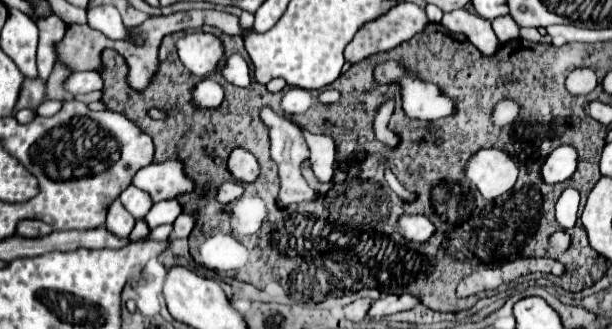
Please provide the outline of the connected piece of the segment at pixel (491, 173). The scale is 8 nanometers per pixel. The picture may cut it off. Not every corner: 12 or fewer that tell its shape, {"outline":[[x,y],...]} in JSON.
{"outline":[[479,149],[463,169],[485,199],[517,181],[501,149]]}

